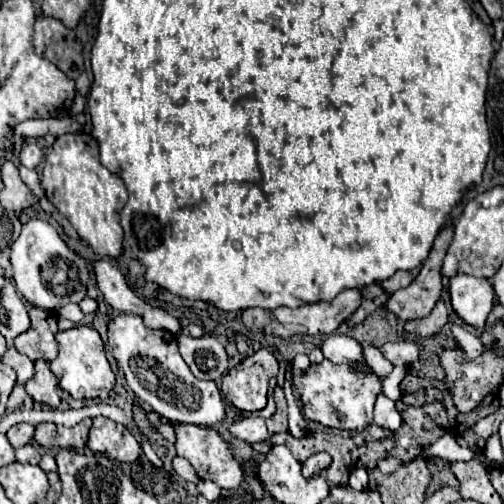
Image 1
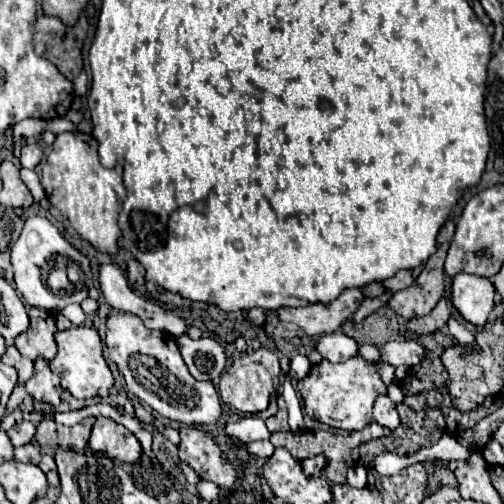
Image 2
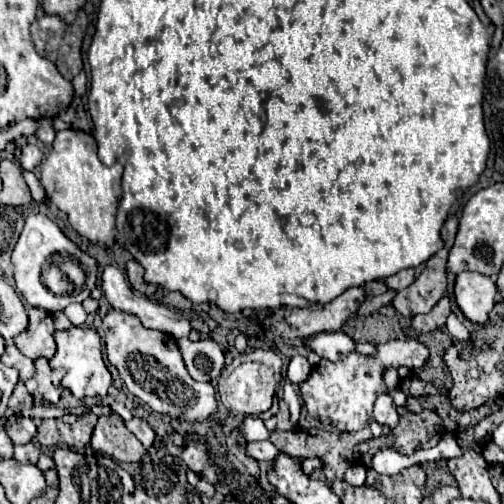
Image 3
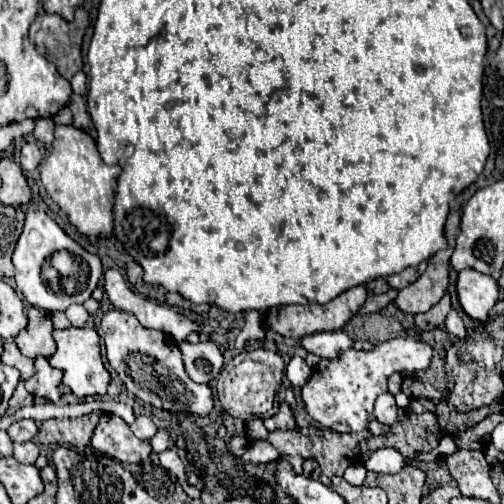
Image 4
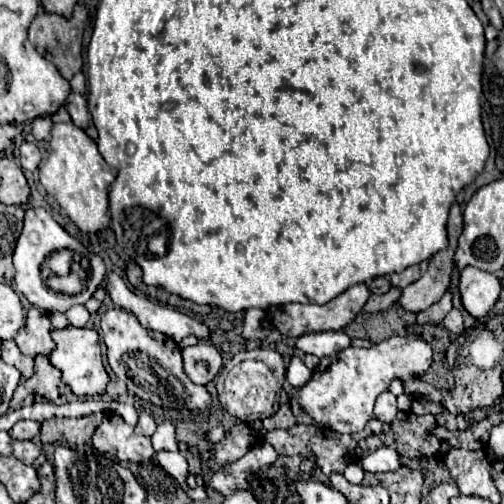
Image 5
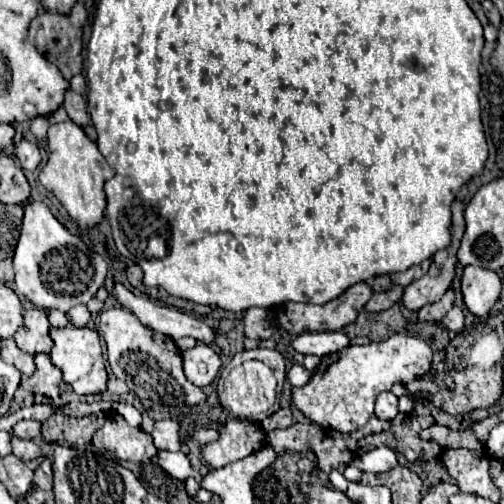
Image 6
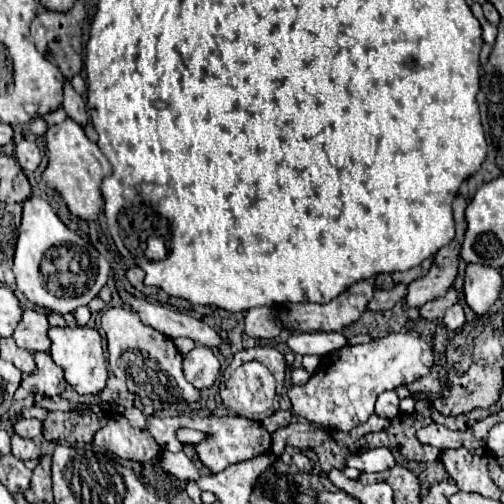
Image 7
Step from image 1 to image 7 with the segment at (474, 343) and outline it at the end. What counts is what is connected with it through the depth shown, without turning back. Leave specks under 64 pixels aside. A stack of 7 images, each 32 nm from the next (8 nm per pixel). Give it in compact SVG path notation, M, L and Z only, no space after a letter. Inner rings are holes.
M454 304L444 316L444 324L452 330L461 330L465 325L465 321L465 313L460 304Z

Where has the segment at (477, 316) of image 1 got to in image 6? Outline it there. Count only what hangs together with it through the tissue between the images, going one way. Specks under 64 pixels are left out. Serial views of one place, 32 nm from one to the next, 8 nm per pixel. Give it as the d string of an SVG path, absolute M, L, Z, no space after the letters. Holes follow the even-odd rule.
M466 266L462 276L462 294L464 304L474 316L484 316L494 302L498 300L502 290L502 278L480 266Z

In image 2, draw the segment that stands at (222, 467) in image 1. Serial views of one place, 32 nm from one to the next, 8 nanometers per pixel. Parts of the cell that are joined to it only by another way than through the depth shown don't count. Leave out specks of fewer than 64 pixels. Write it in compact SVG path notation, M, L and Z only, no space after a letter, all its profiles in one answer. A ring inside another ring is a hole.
M182 428L180 438L180 460L194 468L202 480L210 480L220 488L230 488L236 484L236 468L222 458L210 434L202 434L196 428Z

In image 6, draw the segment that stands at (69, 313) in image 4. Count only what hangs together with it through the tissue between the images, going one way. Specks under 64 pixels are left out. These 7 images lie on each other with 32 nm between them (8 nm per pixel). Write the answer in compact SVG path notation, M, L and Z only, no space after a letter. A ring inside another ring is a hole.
M76 306L76 308L72 308L66 316L72 320L74 326L86 326L88 320L90 320L90 312L88 312L86 306Z

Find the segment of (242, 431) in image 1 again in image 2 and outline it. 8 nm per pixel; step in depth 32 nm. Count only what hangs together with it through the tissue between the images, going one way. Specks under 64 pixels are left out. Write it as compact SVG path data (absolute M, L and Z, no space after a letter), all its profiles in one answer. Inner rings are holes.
M246 416L240 422L228 423L225 427L226 433L230 436L238 436L244 442L254 442L260 438L270 438L270 432L264 420L258 416Z

